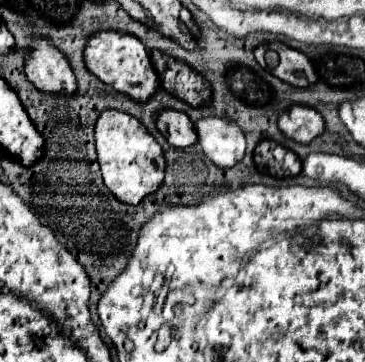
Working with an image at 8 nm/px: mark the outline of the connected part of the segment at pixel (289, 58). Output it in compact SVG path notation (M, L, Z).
M273 43L271 49L277 51L279 55L279 65L275 67L269 67L267 61L265 61L265 51L269 49L269 45L261 45L255 49L255 59L257 63L273 73L275 77L279 77L281 81L293 85L293 87L311 87L317 83L317 73L315 73L315 67L313 63L301 53L301 51L295 51L291 47L285 47L283 43Z

